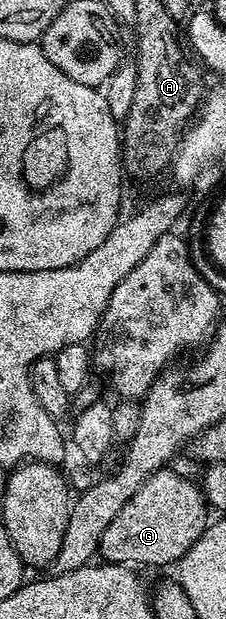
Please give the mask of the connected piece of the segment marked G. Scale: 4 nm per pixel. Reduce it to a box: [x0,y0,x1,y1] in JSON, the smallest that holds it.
[100,467,208,567]

